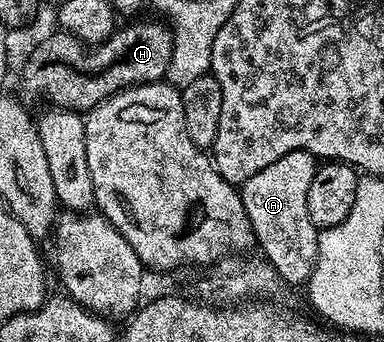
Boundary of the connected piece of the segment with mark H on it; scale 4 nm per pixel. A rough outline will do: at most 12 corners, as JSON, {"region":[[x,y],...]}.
{"region":[[132,20],[89,46],[57,29],[19,71],[32,98],[87,112],[159,82],[163,21]]}

